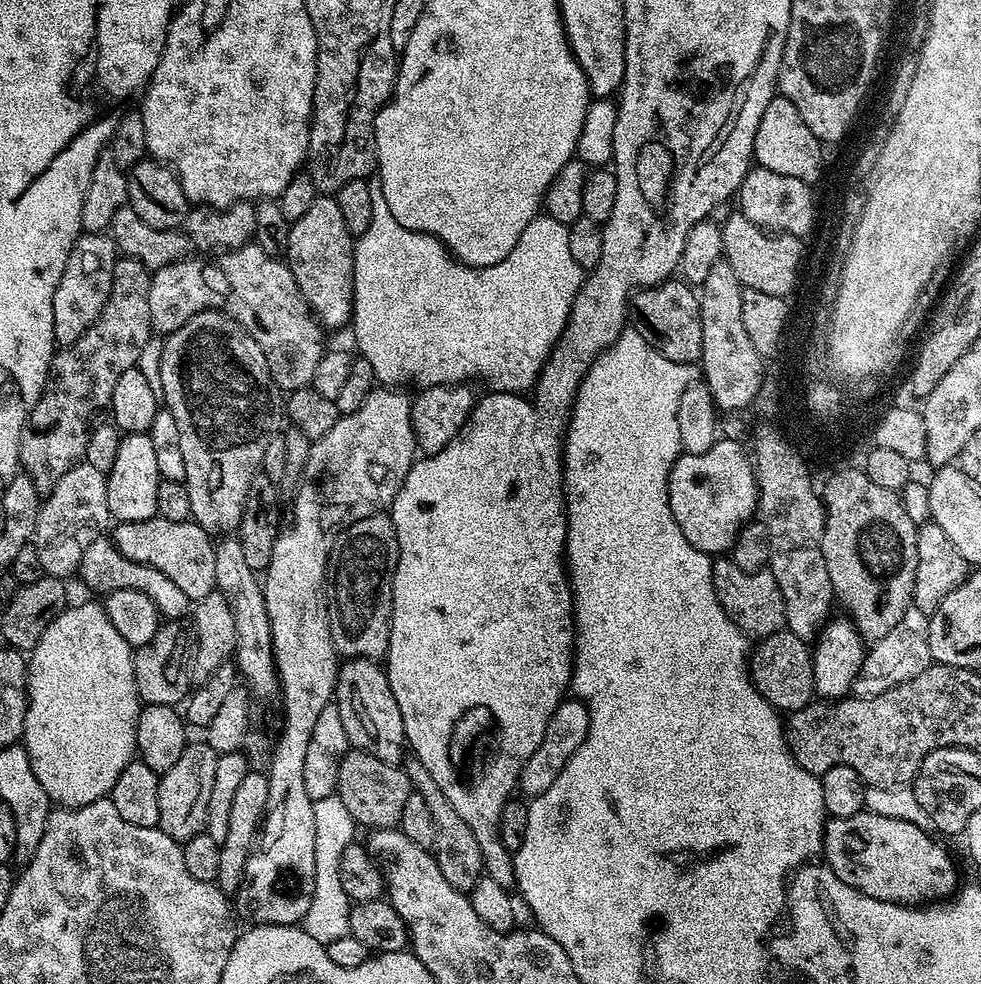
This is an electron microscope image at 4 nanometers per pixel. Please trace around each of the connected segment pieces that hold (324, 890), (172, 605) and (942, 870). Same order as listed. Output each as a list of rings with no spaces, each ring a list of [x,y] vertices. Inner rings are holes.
[[[335,794],[315,801],[312,809],[314,810],[314,894],[310,898],[310,908],[306,910],[302,927],[306,934],[310,934],[310,938],[325,945],[334,942],[334,938],[348,935],[353,902],[348,899],[342,888],[340,859],[343,851],[353,843],[354,821],[350,810],[346,810],[342,798]]]
[[[111,539],[95,540],[90,542],[90,546],[86,546],[86,550],[82,550],[78,569],[79,576],[86,587],[93,588],[94,591],[100,592],[99,594],[107,594],[114,590],[138,590],[142,594],[146,594],[146,598],[150,598],[150,602],[154,602],[154,606],[165,621],[183,621],[189,615],[190,602],[176,583],[170,582],[170,578],[166,578],[166,574],[162,574],[159,570],[126,558],[118,551]]]
[[[871,810],[859,812],[850,818],[833,816],[824,826],[822,860],[829,870],[842,878],[842,882],[846,882],[846,886],[854,886],[854,890],[870,898],[905,906],[928,906],[951,897],[958,888],[956,864],[951,854],[935,840],[937,837],[931,831],[928,832],[923,832],[912,820],[899,820],[896,816],[883,816]]]

